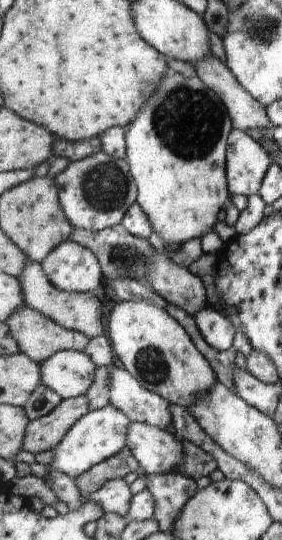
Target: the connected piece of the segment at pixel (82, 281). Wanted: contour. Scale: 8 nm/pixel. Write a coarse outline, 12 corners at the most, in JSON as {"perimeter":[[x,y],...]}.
{"perimeter":[[70,240],[41,265],[54,287],[93,293],[98,257]]}

